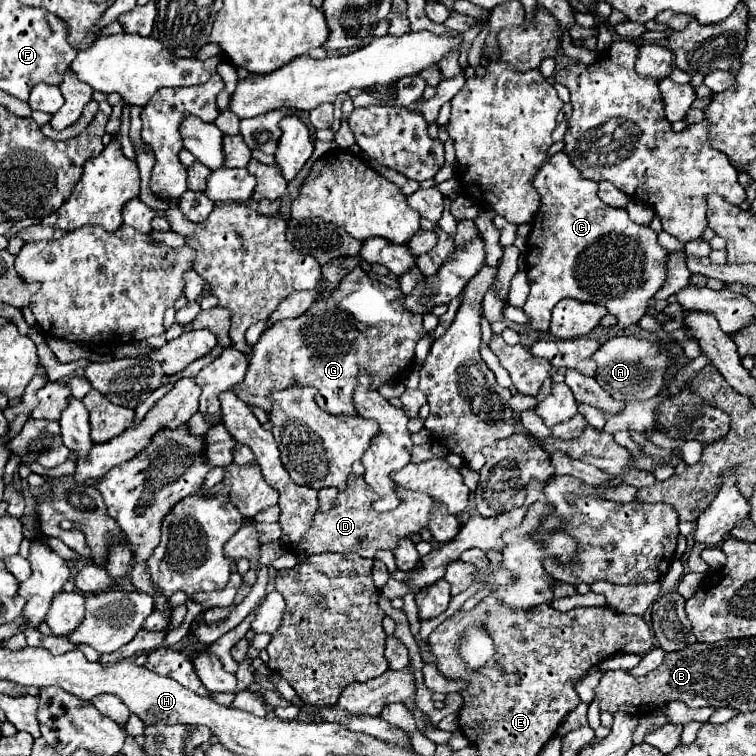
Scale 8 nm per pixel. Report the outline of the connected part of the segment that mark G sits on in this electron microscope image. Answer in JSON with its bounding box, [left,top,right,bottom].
[234,267,426,415]

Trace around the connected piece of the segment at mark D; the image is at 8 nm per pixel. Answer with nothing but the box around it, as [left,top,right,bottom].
[296,475,436,561]

